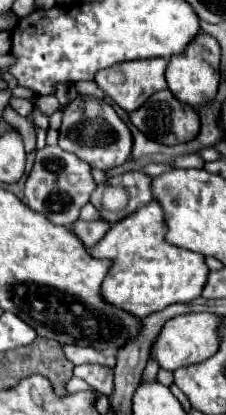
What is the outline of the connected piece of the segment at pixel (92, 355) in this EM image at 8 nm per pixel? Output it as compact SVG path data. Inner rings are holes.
M68 344L64 346L64 354L72 364L86 364L86 362L100 362L106 366L112 366L114 356L104 356L102 352L94 350L94 348L86 348L86 346L76 346L76 344Z

